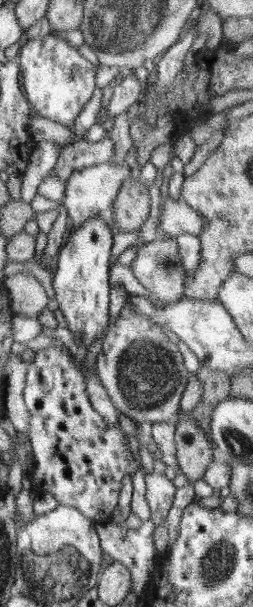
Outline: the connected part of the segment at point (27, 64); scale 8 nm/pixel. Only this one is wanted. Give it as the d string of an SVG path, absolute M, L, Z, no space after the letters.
M54 31L42 38L28 40L18 51L23 91L29 104L41 117L59 122L70 128L86 110L95 93L97 67L88 61L77 47L55 35Z

